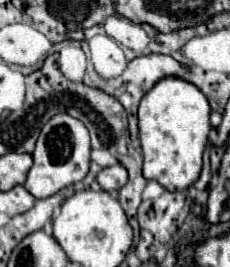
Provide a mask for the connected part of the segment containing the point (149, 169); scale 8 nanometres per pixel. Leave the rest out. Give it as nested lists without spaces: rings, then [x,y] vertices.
[[[163,78],[139,104],[139,140],[143,152],[143,176],[157,180],[165,190],[177,192],[193,186],[201,174],[201,156],[207,146],[209,102],[191,82],[181,78]]]

